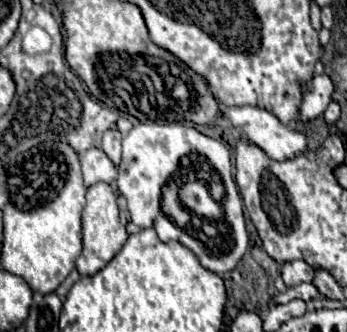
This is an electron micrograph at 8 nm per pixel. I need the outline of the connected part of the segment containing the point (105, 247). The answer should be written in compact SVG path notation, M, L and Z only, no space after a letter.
M96 183L88 187L86 193L86 207L82 213L82 235L84 235L84 249L76 261L76 269L82 277L90 277L98 273L126 243L128 233L118 217L118 205L116 195L108 183Z

